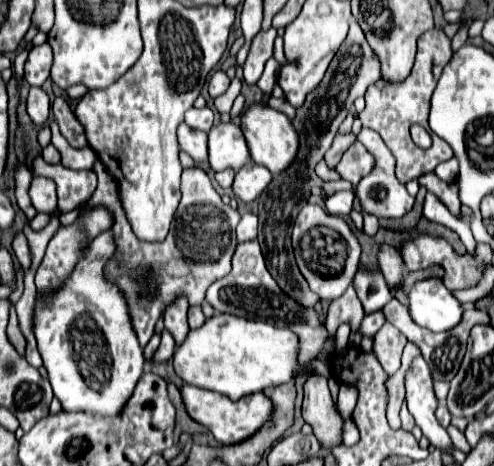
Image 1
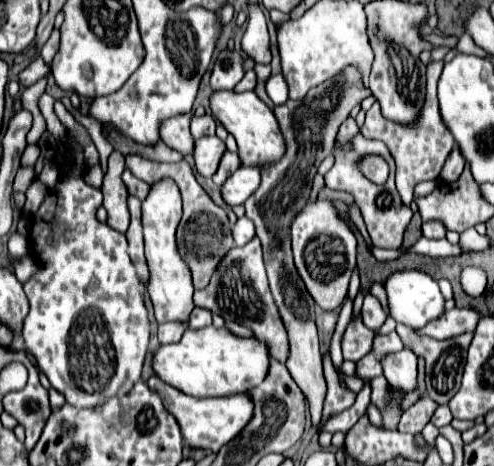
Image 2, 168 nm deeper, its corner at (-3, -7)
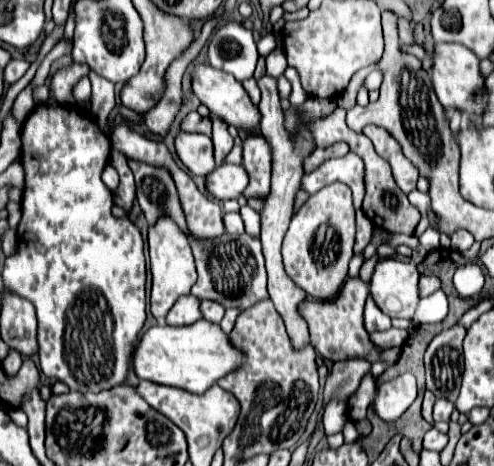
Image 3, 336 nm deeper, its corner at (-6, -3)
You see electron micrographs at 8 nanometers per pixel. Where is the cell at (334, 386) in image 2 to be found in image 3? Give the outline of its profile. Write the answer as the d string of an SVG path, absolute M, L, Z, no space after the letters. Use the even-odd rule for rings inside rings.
M332 400L323 413L323 430L326 434L336 434L336 432L342 432L344 424L346 424L346 402Z

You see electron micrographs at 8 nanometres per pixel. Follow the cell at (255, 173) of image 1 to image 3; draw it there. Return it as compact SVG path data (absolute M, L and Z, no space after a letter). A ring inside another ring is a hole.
M222 164L206 176L206 190L220 202L240 198L246 184L248 184L246 170L234 164Z

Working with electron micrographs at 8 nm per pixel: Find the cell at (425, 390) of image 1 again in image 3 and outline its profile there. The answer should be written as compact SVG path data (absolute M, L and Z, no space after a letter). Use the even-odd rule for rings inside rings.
M348 276L346 284L342 284L342 292L334 296L334 300L316 300L316 302L304 300L304 304L300 304L298 314L304 316L308 324L308 332L312 336L310 344L314 346L316 352L320 352L324 358L330 358L330 360L346 360L346 358L360 356L360 358L368 358L370 362L378 362L378 360L386 360L390 364L398 362L400 348L378 352L370 342L362 322L366 298L368 298L368 284L364 284L360 278Z

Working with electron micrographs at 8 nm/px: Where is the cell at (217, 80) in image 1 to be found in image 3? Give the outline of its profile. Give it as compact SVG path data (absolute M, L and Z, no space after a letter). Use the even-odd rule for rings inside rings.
M226 20L210 38L208 58L210 66L232 74L238 82L250 78L258 60L252 32L246 30L242 22Z

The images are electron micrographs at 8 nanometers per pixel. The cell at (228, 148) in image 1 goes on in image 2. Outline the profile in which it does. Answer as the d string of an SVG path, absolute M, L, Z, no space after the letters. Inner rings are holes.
M217 136L199 138L195 142L195 154L193 154L199 174L211 178L215 174L215 168L219 168L219 156L223 156L225 150L227 150L225 142Z

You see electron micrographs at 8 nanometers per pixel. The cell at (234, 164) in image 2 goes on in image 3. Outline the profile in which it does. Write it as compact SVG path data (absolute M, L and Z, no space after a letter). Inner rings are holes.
M212 116L212 142L214 142L216 164L220 166L222 158L226 156L226 152L230 152L234 140L232 140L232 136L228 132L228 124L218 116Z

